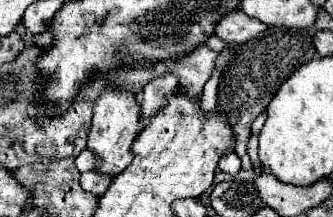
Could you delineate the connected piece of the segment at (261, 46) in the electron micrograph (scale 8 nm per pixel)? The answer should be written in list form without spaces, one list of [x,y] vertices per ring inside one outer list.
[[[269,27],[267,33],[261,33],[253,41],[243,45],[235,45],[237,55],[231,55],[229,63],[223,67],[221,83],[219,83],[219,107],[229,115],[235,131],[235,153],[243,161],[243,169],[251,169],[251,159],[247,155],[247,143],[251,135],[251,123],[257,115],[263,113],[275,89],[291,77],[301,65],[311,61],[317,51],[313,45],[313,31],[311,29],[283,29],[283,27]]]

